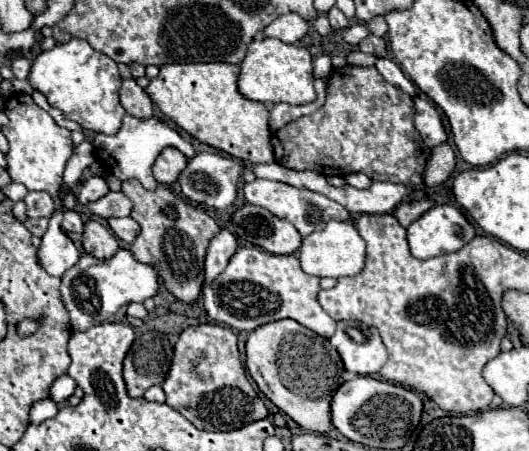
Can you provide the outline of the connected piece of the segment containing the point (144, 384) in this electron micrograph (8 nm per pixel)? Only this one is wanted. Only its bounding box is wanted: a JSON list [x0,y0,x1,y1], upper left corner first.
[124,332,172,398]

